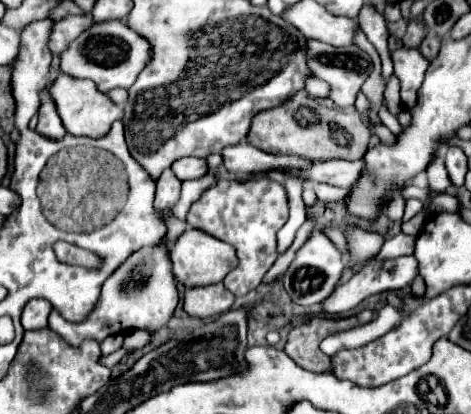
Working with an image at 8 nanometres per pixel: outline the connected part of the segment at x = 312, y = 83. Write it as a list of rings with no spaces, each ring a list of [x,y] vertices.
[[[307,76],[305,78],[305,90],[311,94],[311,96],[319,96],[319,98],[327,98],[329,96],[329,88],[323,80],[315,78],[315,76]]]

